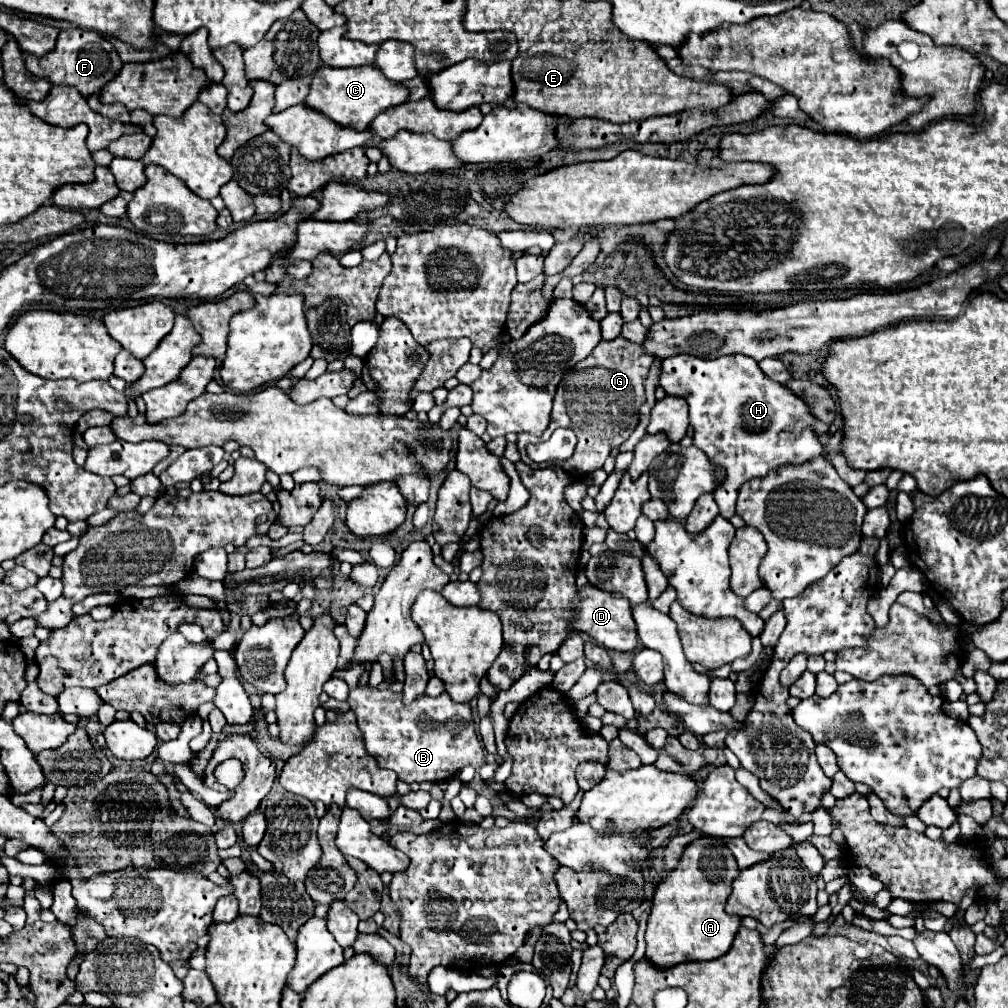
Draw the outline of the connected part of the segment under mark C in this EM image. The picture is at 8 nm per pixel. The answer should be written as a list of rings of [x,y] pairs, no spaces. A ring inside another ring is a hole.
[[[369,64],[361,68],[319,68],[311,82],[311,92],[305,104],[315,108],[317,112],[323,112],[325,116],[333,118],[343,126],[365,130],[369,128],[371,120],[377,114],[407,100],[409,100],[409,88],[405,88],[401,82],[387,80],[375,64]]]

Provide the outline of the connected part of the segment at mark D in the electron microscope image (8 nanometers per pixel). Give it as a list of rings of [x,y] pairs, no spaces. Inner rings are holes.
[[[585,584],[579,590],[579,602],[575,606],[575,618],[571,622],[571,630],[587,634],[599,646],[605,646],[607,650],[615,650],[615,652],[629,652],[637,646],[637,628],[631,616],[629,600],[625,600],[619,594],[599,590],[591,584]]]

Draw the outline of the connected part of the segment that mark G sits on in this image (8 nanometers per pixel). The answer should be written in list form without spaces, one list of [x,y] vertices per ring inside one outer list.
[[[621,336],[611,342],[601,340],[597,348],[585,360],[577,362],[573,370],[567,372],[561,380],[553,400],[551,424],[541,437],[525,432],[517,434],[517,448],[521,460],[529,466],[531,458],[526,453],[527,445],[537,443],[537,439],[549,439],[555,428],[565,426],[575,430],[579,444],[569,460],[555,464],[565,468],[565,472],[569,472],[569,476],[573,478],[585,478],[597,468],[603,468],[603,462],[611,454],[611,450],[619,448],[639,422],[639,408],[645,402],[643,382],[649,374],[651,362],[653,356],[649,356],[649,352],[641,352],[641,344],[629,342]]]

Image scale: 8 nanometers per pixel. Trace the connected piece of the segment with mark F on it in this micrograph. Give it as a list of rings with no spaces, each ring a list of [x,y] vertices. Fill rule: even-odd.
[[[71,28],[71,30],[61,32],[55,48],[47,56],[25,58],[25,68],[33,76],[41,76],[55,86],[57,84],[69,84],[85,96],[99,92],[109,80],[113,80],[113,76],[117,76],[121,66],[123,66],[123,62],[117,54],[115,46],[107,38],[103,38],[97,32],[89,34],[89,30],[81,30],[81,28]]]

